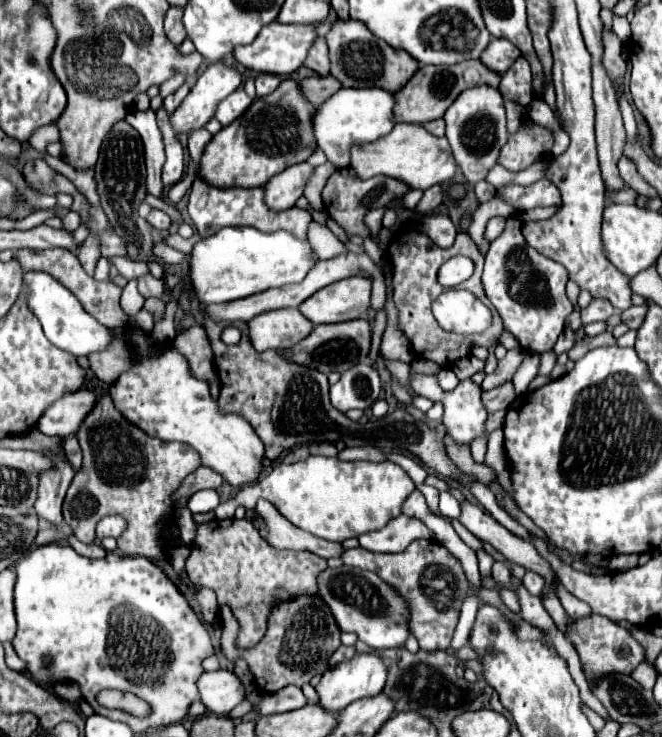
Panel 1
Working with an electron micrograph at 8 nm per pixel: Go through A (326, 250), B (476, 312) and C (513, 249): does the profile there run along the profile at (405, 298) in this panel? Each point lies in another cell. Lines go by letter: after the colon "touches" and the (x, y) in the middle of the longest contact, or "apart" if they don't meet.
A: apart
B: touches (456, 332)
C: touches (488, 297)

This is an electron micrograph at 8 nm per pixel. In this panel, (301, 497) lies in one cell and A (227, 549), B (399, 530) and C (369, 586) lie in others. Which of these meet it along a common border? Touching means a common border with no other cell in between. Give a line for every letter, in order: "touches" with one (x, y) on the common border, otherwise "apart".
A: touches (225, 519)
B: touches (381, 527)
C: apart

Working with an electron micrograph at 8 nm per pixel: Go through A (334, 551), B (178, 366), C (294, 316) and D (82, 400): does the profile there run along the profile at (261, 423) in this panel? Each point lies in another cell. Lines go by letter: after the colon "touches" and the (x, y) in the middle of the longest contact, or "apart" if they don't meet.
A: apart
B: touches (246, 421)
C: touches (254, 346)
D: apart

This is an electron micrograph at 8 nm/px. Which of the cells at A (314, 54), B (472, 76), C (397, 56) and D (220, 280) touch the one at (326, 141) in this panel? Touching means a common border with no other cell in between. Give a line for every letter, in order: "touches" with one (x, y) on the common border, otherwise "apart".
A: apart
B: touches (393, 107)
C: touches (369, 87)
D: apart

